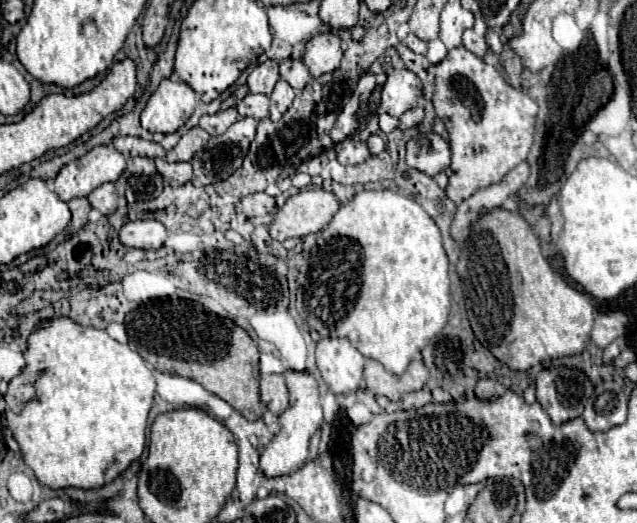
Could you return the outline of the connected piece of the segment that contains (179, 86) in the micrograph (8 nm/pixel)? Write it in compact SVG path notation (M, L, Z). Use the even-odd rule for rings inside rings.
M164 78L142 110L140 122L148 132L176 132L192 116L196 92L182 80Z

